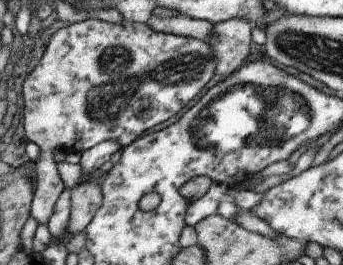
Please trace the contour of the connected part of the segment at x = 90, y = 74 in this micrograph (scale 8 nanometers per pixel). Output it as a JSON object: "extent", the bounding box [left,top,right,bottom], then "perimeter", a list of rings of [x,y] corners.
{"extent":[19,19,216,225],"perimeter":[[[86,19],[85,21],[78,21],[78,23],[54,31],[54,34],[52,34],[48,41],[48,45],[46,45],[44,49],[42,58],[38,61],[38,65],[36,65],[30,73],[26,73],[20,82],[22,99],[20,99],[19,105],[22,106],[23,111],[19,115],[22,115],[24,119],[19,120],[24,121],[22,125],[24,125],[24,133],[26,133],[27,140],[38,145],[38,149],[40,149],[40,157],[38,157],[36,163],[33,163],[36,178],[33,179],[34,191],[32,191],[32,201],[30,205],[30,216],[34,218],[36,224],[46,225],[46,223],[48,223],[48,219],[50,215],[52,215],[52,211],[54,211],[56,199],[58,199],[58,195],[62,193],[62,189],[65,188],[62,181],[54,175],[54,163],[52,162],[50,153],[52,148],[59,147],[66,152],[84,152],[104,141],[118,141],[118,145],[122,145],[123,147],[129,145],[136,137],[143,135],[144,131],[148,131],[148,129],[152,129],[152,127],[156,127],[159,123],[164,123],[164,121],[168,121],[170,117],[176,115],[182,107],[200,93],[202,87],[204,87],[214,75],[214,71],[216,71],[216,59],[214,59],[214,55],[212,55],[212,51],[210,51],[207,43],[190,37],[158,33],[158,31],[150,29],[150,27],[145,24],[130,23],[130,21],[123,20],[122,23],[116,25],[116,23],[107,23],[106,21],[99,21],[98,19]]]}

